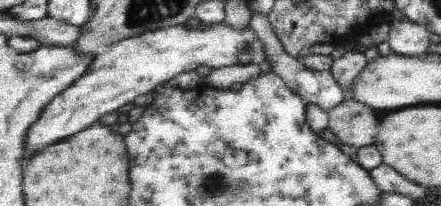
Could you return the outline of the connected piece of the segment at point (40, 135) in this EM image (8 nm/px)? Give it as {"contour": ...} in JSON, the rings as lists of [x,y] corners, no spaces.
{"contour":[[[225,21],[202,23],[196,30],[186,27],[184,22],[118,40],[103,53],[96,55],[79,79],[54,96],[48,106],[44,106],[36,122],[28,128],[28,132],[24,134],[24,144],[21,145],[22,174],[27,160],[44,147],[56,145],[66,137],[85,131],[104,114],[129,108],[135,98],[150,92],[152,88],[167,82],[180,72],[206,65],[214,69],[232,64],[259,65],[264,60],[264,45],[254,35],[252,27],[248,25],[238,30]]]}

